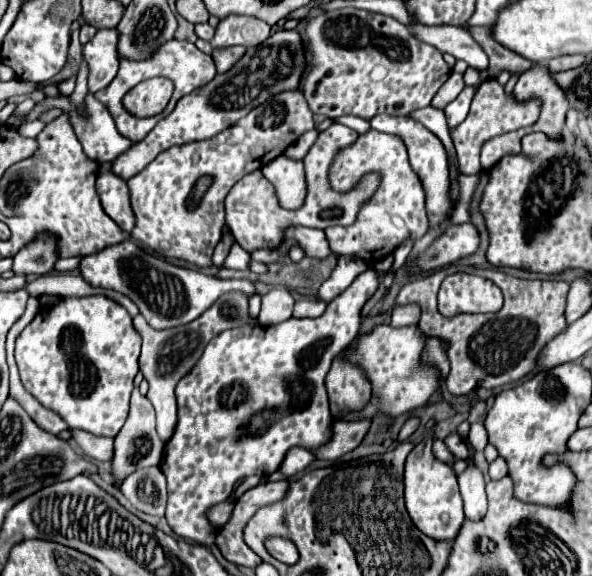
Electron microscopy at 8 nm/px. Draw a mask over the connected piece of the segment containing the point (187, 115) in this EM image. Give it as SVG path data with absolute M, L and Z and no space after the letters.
M295 30L275 32L263 44L247 48L243 58L235 64L235 68L227 70L225 74L217 74L205 86L183 96L175 106L175 110L163 120L159 120L159 124L153 128L151 134L145 136L145 140L131 144L129 150L125 150L111 162L111 172L123 180L129 180L135 174L139 174L157 154L171 148L173 144L185 144L217 136L221 130L229 128L239 118L247 116L251 108L263 104L273 94L297 88L303 72L305 72L305 48L301 44L301 36Z

